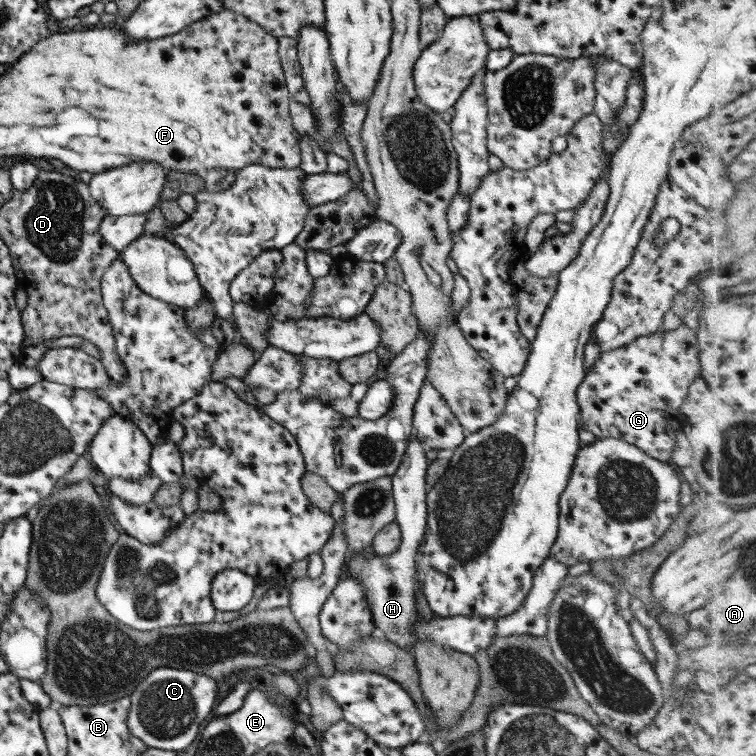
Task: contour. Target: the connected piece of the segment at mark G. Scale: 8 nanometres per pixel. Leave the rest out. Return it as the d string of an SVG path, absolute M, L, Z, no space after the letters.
M688 325L670 331L658 329L653 334L640 336L629 344L600 352L590 370L585 370L583 380L575 389L578 404L578 424L595 437L615 437L635 445L655 460L670 462L674 436L685 425L682 402L687 386L693 378L699 377L698 348L695 344L695 330Z

